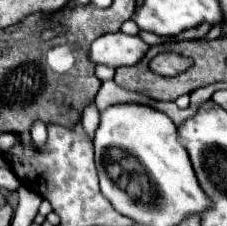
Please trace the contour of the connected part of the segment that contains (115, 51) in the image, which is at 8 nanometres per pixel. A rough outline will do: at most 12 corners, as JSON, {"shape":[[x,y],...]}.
{"shape":[[121,31],[91,43],[89,61],[135,65],[149,45]]}

